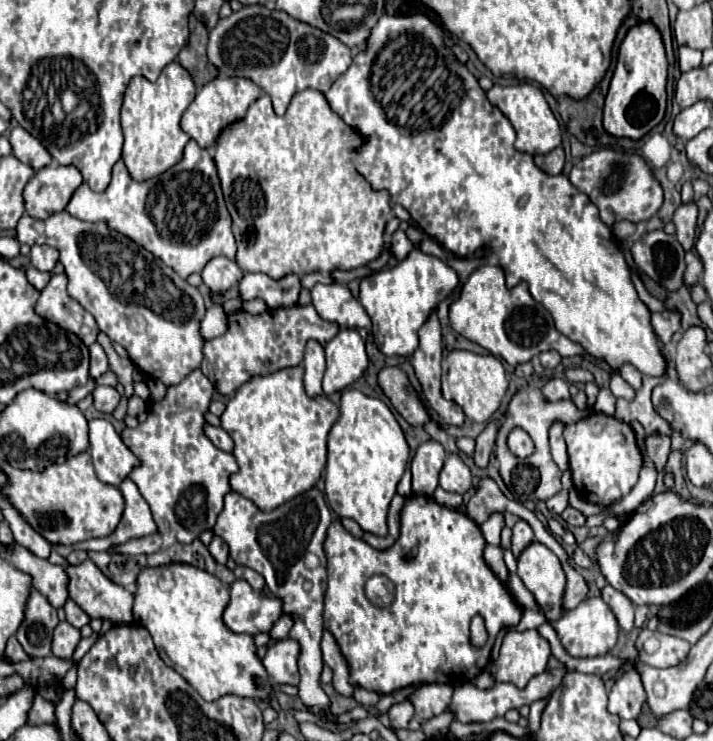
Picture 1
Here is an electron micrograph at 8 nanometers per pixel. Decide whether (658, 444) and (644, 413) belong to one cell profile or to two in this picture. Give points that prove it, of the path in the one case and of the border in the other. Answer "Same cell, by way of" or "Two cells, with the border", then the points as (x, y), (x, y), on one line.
Two cells, with the border (629, 424), (631, 423), (631, 421), (639, 421), (639, 423), (643, 425), (647, 433), (664, 433), (665, 435), (671, 436)

